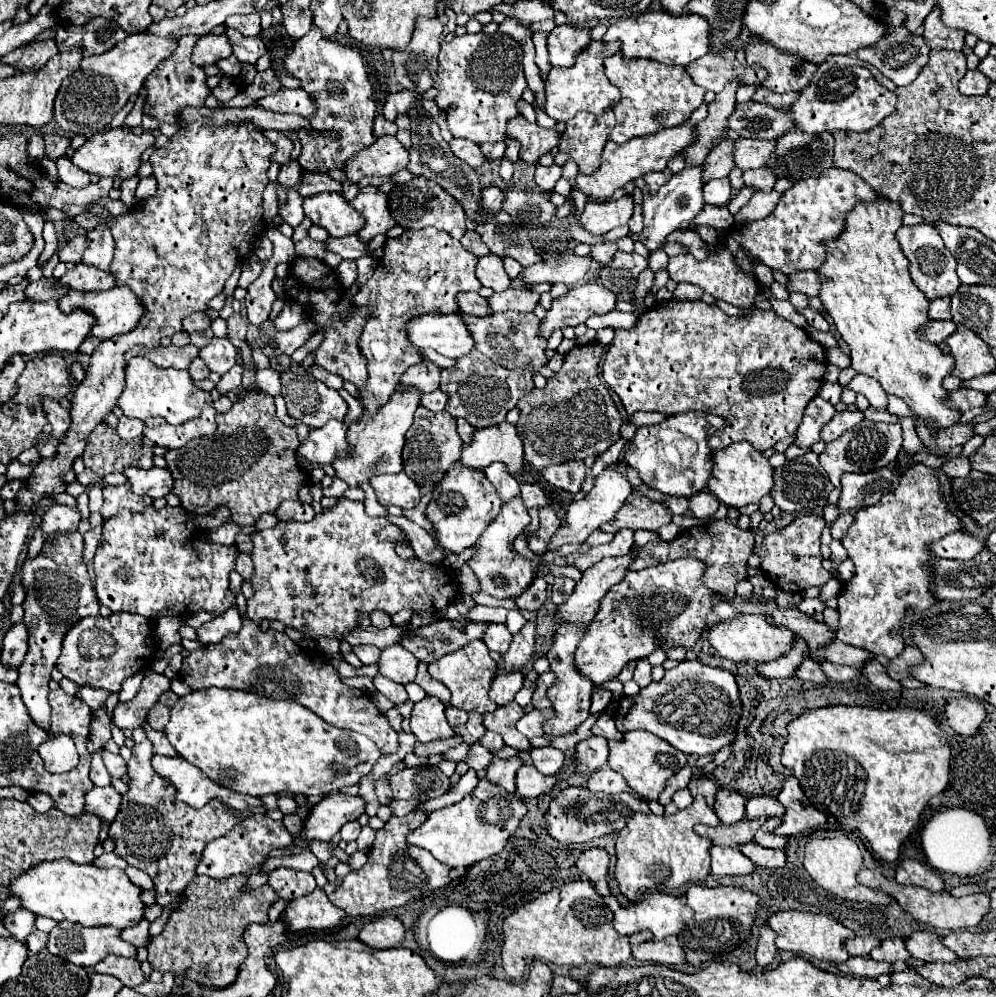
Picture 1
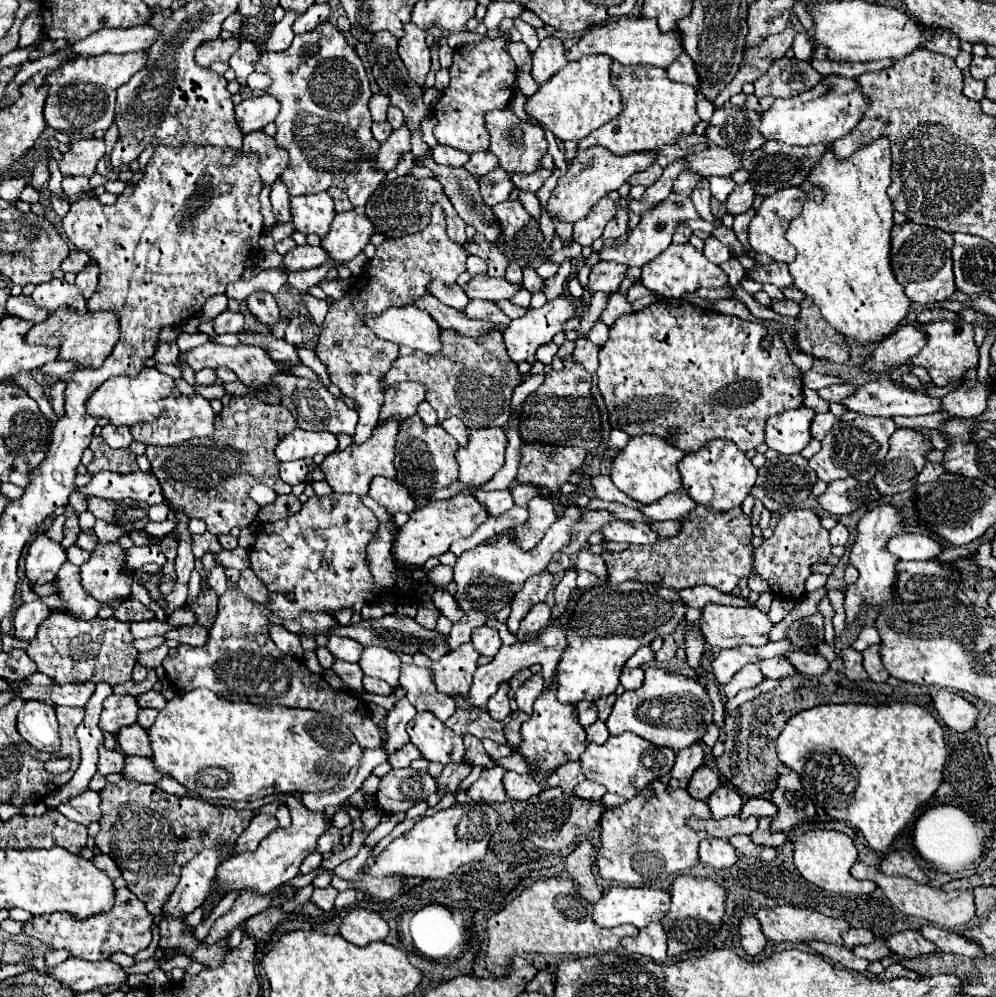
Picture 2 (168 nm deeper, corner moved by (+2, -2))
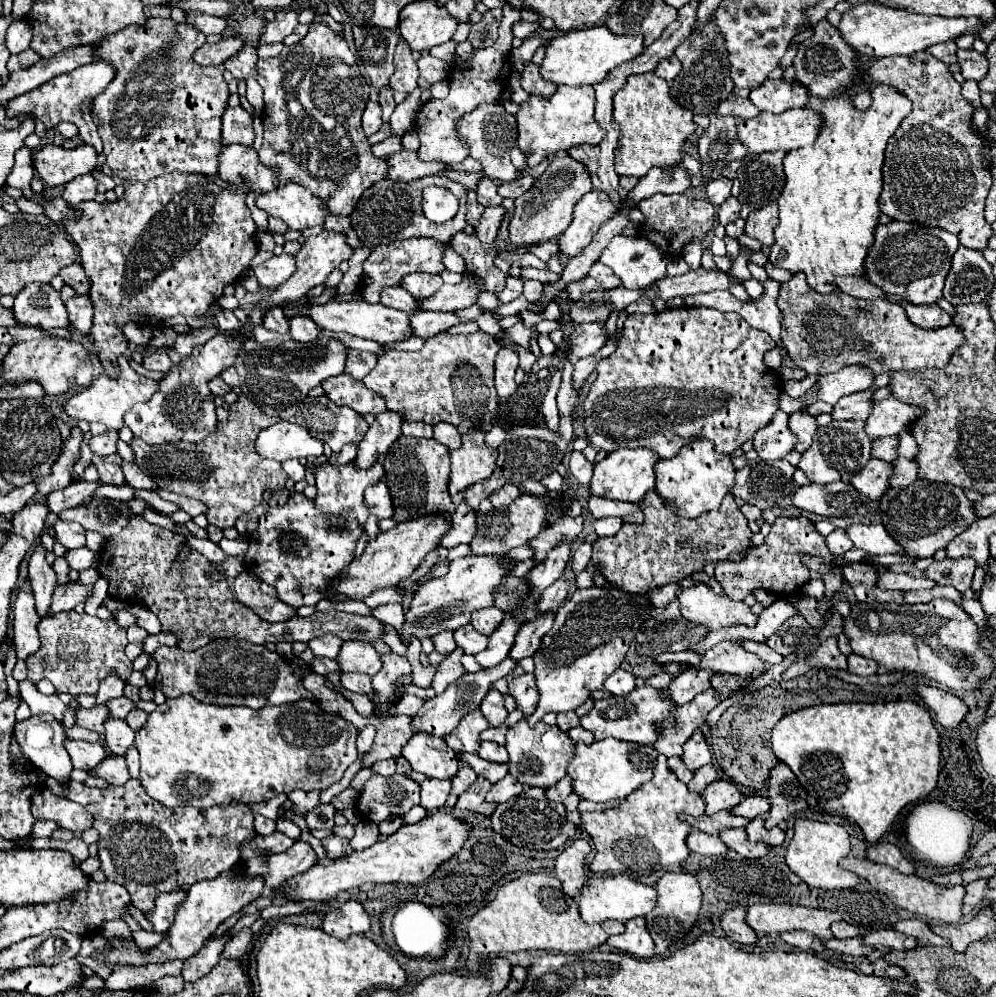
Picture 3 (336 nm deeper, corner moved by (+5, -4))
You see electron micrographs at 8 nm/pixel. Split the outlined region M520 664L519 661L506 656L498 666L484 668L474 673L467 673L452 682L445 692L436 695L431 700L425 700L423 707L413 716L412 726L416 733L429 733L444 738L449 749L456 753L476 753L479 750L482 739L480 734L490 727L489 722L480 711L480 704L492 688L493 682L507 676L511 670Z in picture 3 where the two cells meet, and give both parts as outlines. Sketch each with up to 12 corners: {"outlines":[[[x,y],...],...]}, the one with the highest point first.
{"outlines":[[[520,664],[467,673],[413,716],[416,733],[446,738],[480,709],[493,682]],[[466,714],[444,740],[456,753],[476,753],[489,722]]]}

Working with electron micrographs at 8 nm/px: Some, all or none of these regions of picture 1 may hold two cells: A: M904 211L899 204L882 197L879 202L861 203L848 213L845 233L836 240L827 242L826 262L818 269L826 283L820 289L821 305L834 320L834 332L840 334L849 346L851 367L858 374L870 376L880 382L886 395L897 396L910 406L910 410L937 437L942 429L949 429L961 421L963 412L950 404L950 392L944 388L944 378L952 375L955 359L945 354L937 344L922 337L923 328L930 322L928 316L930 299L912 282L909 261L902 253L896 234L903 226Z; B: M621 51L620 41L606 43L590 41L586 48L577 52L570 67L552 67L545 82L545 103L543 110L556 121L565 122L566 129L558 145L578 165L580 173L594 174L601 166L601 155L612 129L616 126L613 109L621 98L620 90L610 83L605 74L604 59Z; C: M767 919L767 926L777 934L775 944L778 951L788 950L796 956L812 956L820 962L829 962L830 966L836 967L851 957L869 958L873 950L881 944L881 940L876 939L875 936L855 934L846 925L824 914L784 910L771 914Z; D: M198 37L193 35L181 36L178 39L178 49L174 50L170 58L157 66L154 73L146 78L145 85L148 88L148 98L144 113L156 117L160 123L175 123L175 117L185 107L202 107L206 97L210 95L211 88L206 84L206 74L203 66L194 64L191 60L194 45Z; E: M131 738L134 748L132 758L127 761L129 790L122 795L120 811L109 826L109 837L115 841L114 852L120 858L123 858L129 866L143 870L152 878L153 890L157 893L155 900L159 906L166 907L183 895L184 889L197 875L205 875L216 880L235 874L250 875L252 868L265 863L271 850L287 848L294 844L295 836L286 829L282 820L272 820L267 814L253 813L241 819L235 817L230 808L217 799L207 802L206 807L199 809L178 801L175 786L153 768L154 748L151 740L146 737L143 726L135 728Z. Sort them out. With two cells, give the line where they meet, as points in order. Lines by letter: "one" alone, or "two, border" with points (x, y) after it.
A: one
B: two, border (612, 108), (608, 107), (599, 114), (579, 112), (565, 122)
C: two, border (856, 934), (844, 944), (851, 956)
D: one
E: two, border (241, 820), (225, 833), (213, 839), (203, 849), (197, 864), (197, 874)

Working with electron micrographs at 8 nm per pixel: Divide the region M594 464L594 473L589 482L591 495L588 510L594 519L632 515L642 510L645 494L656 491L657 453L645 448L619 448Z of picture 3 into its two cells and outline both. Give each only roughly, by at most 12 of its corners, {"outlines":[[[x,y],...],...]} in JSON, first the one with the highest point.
{"outlines":[[[619,448],[594,464],[592,496],[640,502],[657,453]],[[590,496],[594,519],[632,515],[642,501],[625,502]]]}

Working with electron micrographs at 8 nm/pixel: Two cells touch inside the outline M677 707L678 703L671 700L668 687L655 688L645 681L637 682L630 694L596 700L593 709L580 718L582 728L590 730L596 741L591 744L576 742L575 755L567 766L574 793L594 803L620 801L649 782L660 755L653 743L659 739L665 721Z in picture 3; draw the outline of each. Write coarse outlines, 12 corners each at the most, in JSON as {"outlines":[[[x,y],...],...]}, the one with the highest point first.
{"outlines":[[[642,681],[580,718],[596,741],[653,745],[677,707]],[[576,742],[567,775],[594,803],[653,778],[653,745]]]}

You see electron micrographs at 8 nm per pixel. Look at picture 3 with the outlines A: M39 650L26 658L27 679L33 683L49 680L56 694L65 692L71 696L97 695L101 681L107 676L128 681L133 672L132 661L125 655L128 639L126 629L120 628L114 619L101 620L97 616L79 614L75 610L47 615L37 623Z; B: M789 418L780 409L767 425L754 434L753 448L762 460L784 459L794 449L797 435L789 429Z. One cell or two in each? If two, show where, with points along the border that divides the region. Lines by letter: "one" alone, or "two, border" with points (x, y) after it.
A: one
B: one

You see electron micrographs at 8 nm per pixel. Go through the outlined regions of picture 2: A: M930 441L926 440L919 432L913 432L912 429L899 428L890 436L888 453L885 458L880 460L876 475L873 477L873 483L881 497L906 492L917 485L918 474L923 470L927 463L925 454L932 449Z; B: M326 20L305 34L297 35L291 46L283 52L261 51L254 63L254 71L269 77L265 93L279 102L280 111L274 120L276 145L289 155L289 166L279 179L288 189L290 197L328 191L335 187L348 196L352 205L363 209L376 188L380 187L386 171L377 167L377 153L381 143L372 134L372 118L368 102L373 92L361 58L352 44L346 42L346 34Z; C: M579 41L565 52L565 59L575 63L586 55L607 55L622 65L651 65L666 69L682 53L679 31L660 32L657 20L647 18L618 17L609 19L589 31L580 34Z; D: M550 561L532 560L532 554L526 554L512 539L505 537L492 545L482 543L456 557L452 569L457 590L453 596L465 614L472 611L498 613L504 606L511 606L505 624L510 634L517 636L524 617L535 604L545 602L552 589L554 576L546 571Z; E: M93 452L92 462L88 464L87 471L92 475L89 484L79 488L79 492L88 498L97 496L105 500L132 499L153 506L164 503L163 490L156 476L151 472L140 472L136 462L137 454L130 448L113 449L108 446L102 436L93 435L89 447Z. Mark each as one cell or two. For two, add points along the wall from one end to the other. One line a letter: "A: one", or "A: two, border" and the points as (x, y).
A: one
B: one
C: one
D: two, border (545, 571), (530, 576), (513, 596), (509, 604)
E: two, border (139, 471), (120, 474), (114, 471), (102, 470), (92, 475)

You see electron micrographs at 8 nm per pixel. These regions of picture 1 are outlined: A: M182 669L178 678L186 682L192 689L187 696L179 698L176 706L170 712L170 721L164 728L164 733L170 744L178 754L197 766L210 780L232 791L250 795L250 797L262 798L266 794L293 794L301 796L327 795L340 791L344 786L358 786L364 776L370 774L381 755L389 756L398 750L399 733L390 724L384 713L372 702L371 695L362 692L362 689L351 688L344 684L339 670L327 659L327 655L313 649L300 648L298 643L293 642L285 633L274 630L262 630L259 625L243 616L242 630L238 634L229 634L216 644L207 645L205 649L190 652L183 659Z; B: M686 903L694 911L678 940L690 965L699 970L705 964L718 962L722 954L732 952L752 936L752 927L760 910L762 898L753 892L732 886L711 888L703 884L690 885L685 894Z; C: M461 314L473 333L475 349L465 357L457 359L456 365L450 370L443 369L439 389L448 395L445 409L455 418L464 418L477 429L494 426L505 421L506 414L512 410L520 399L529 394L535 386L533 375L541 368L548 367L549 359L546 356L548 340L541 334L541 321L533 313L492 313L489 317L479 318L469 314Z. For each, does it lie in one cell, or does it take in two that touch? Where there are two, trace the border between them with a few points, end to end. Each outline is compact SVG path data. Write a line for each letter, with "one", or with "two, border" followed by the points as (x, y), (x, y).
A: two, border (192, 691), (210, 686), (229, 687), (298, 701), (328, 723), (367, 736), (381, 754)
B: one
C: two, border (474, 349), (481, 351), (499, 365), (510, 369), (524, 369), (533, 374)

